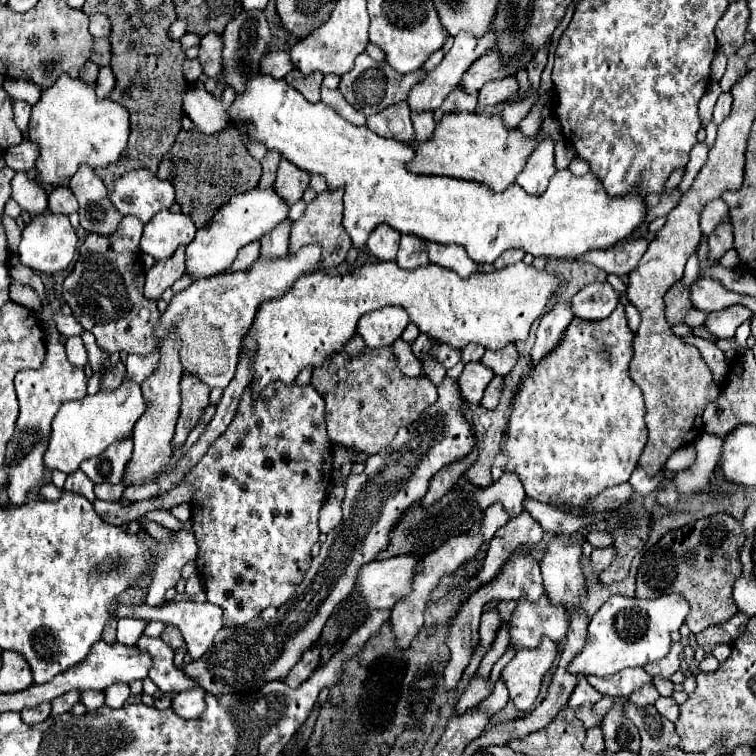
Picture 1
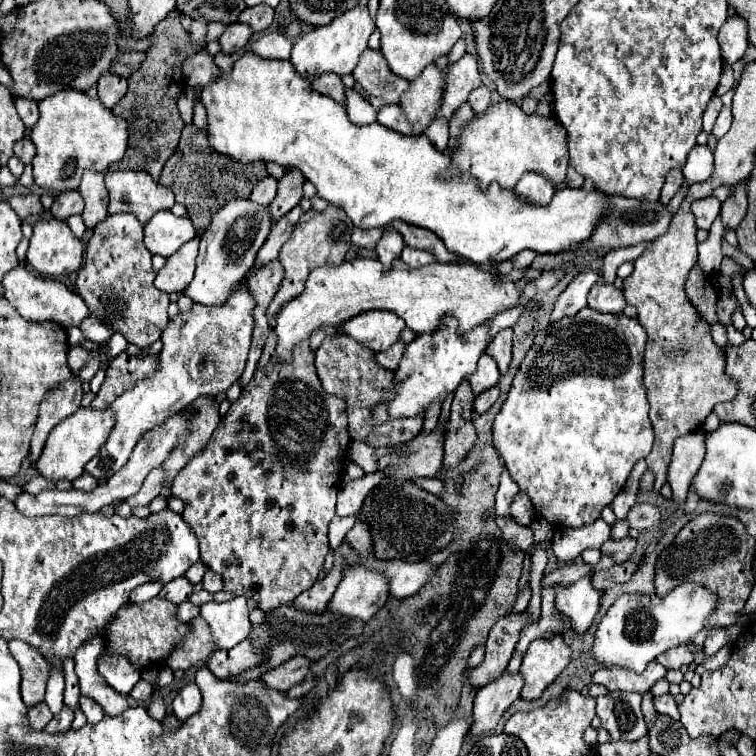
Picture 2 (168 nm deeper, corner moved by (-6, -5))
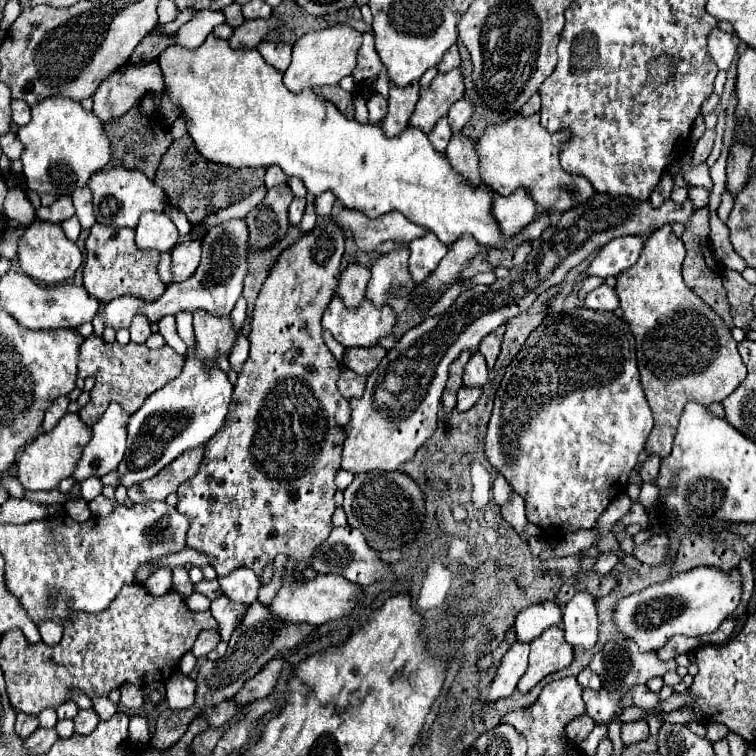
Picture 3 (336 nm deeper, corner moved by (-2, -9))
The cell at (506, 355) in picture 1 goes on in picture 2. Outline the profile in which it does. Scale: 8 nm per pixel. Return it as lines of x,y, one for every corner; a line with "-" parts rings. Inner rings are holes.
513,328
501,330
485,348
485,354
489,354
497,362
501,376
507,374
507,368
511,362
511,348
513,348

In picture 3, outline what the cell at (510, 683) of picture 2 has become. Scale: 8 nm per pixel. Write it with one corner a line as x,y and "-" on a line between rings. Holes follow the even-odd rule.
513,642
507,654
503,656
499,670
495,674
495,680
491,684
491,690
487,694
487,702
495,702
499,698
507,698
517,688
519,678
527,670
527,656
529,656
529,644
527,642

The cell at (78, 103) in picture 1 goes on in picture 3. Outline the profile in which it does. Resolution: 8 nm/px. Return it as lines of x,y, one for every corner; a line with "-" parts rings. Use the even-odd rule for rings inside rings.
63,96
45,98
35,104
31,108
29,124
17,130
17,138
25,146
21,162
27,188
39,194
49,192
55,196
69,196
75,188
85,186
89,176
101,170
111,158
103,124
93,112
83,110
79,102

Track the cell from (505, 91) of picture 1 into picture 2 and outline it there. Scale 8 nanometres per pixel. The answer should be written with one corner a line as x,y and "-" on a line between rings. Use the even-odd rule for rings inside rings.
487,86
477,88
477,90
469,96
469,104
473,106
473,112
475,112
477,116
483,114
483,112
489,108
489,104
491,104
491,90
489,90

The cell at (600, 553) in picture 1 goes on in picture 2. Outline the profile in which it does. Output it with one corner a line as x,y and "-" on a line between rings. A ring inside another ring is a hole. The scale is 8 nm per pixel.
631,536
615,542
615,540
607,540
603,546
601,546
601,552
607,554
607,556
613,556
615,558
615,564
621,564
625,560
629,560
629,556
633,554
635,550
635,540

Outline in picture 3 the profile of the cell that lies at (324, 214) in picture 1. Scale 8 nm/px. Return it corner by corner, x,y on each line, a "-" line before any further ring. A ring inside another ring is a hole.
329,218
329,220
319,222
317,228
307,232
295,246
291,246
289,250
285,250
281,254
279,262
271,270
269,278
265,280
265,284
255,300
255,308
251,314
251,332
249,332
251,350
249,350
247,362
243,364
243,368
237,376
237,382
233,386
233,396
231,396
231,404
229,404
229,416
225,418
225,428
221,428
221,432
217,432
217,436
213,436
213,440
209,440
209,444
205,444
205,452
203,452
203,460
201,460
197,476
183,482
177,490
177,496
179,496
177,510
185,512
191,520
191,528
187,532
187,546
209,554
211,566
217,570
219,576
227,576
239,566
249,566
255,570
255,574
261,574
263,566
269,560
273,560
277,554
285,554
293,564
297,564
295,572
301,572
303,566
307,566
309,552
313,552
313,548
317,548
317,544
321,544
321,540
325,540
325,536
329,536
329,532
333,530
331,516
335,512
333,496
337,490
335,474
339,472
339,462
341,462
341,440
343,440
341,428
345,426
345,420
349,418
349,402
339,394
337,384
335,384
337,378
341,376
341,368
321,338
321,332
323,332
321,314
323,314
325,306
329,304
329,300
333,298
337,282
339,282
343,240
345,240
343,230
335,224
333,218

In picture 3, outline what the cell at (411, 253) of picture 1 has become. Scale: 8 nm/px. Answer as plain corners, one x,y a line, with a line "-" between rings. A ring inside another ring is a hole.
427,232
425,236
413,240
413,244
409,244
409,250
409,270
417,284
421,284
447,254
447,246
441,244
433,232

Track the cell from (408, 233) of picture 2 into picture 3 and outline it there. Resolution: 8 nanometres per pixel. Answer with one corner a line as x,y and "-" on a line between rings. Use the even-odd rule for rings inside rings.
341,206
335,210
335,220
341,228
351,230
355,244
363,252
373,252
385,240
403,240
411,242
417,236
423,236
427,230
407,220
401,212
389,212
379,218
367,218
363,212

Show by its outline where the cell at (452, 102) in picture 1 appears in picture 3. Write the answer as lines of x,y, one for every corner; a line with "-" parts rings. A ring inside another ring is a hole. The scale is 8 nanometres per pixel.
461,132
453,134
453,138
445,150
445,156
447,156
451,168
455,172
459,172
469,186
477,188
481,184
479,158
477,158
473,142
467,136
463,136

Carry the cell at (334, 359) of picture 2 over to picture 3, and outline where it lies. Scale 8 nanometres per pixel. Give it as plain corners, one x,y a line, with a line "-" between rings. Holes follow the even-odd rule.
341,368
341,378
337,380
337,386
345,398
361,396
361,392
365,390
365,380
367,380
367,376
359,376
347,368

